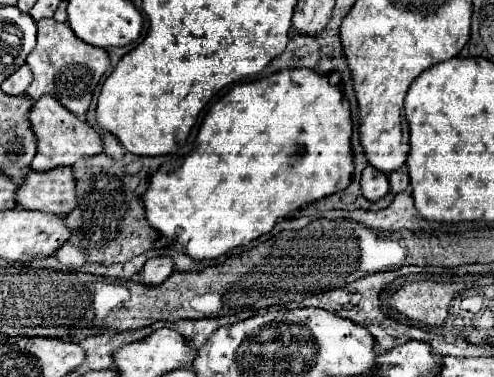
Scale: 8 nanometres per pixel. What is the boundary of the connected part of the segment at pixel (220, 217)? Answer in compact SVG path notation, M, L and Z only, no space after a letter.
M287 69L287 71L277 71L269 77L263 79L255 79L249 83L239 83L235 87L231 87L217 103L211 105L209 113L203 119L203 125L199 129L197 135L197 147L193 153L173 159L169 163L165 163L163 167L159 167L159 171L151 177L149 189L143 195L143 203L145 203L145 213L147 213L147 221L151 223L151 227L155 227L163 237L175 237L175 245L177 249L189 253L193 259L201 261L201 259L215 259L221 257L223 253L247 245L253 239L269 233L275 223L279 219L285 219L291 211L301 209L305 205L311 205L319 199L325 199L333 193L339 193L343 189L347 189L351 185L351 177L355 171L355 163L353 163L353 149L351 149L351 135L353 135L353 121L351 121L351 105L345 99L341 87L331 85L327 75L319 75L317 71L307 71L307 69Z

